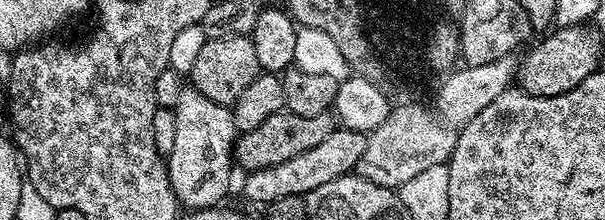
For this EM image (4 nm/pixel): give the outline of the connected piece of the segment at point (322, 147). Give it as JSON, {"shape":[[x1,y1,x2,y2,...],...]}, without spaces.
{"shape":[[337,127,329,139,318,139,312,149,296,152,293,159,276,165,266,165,264,169,252,169,243,181,243,193,251,201,270,203,286,197,303,197,312,193,321,183,329,183,338,177,348,176,356,168,361,155,365,153,368,139,366,132]]}

